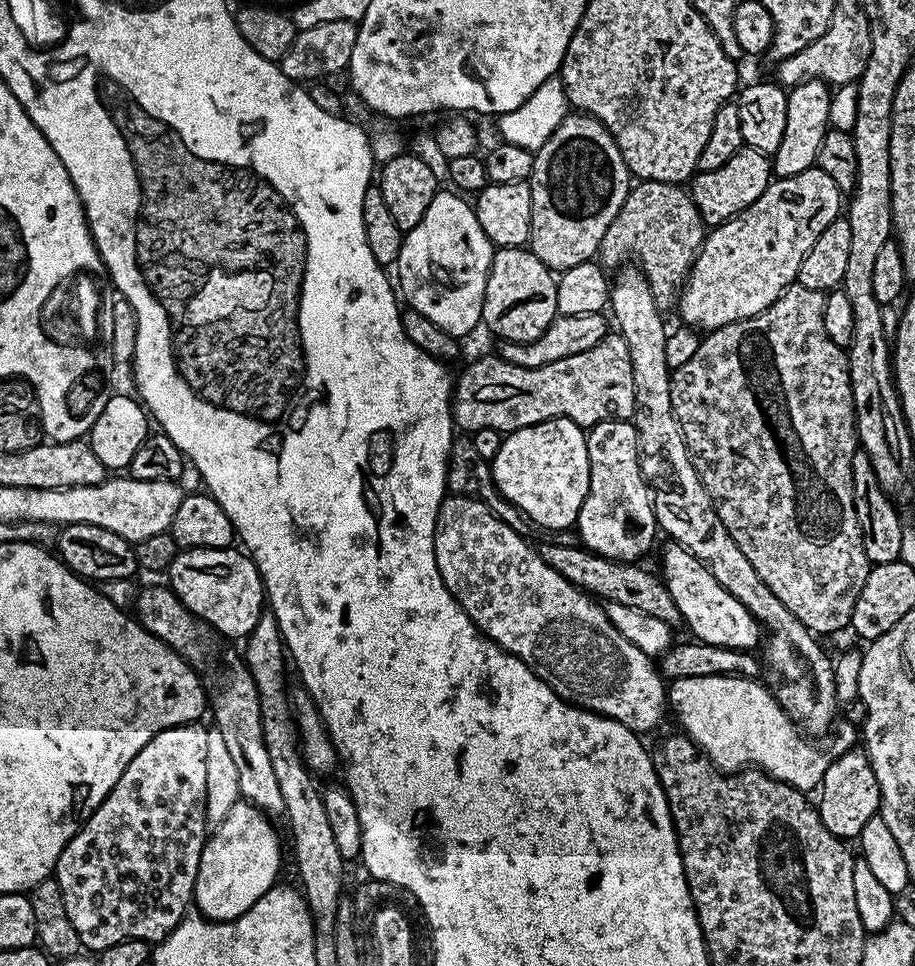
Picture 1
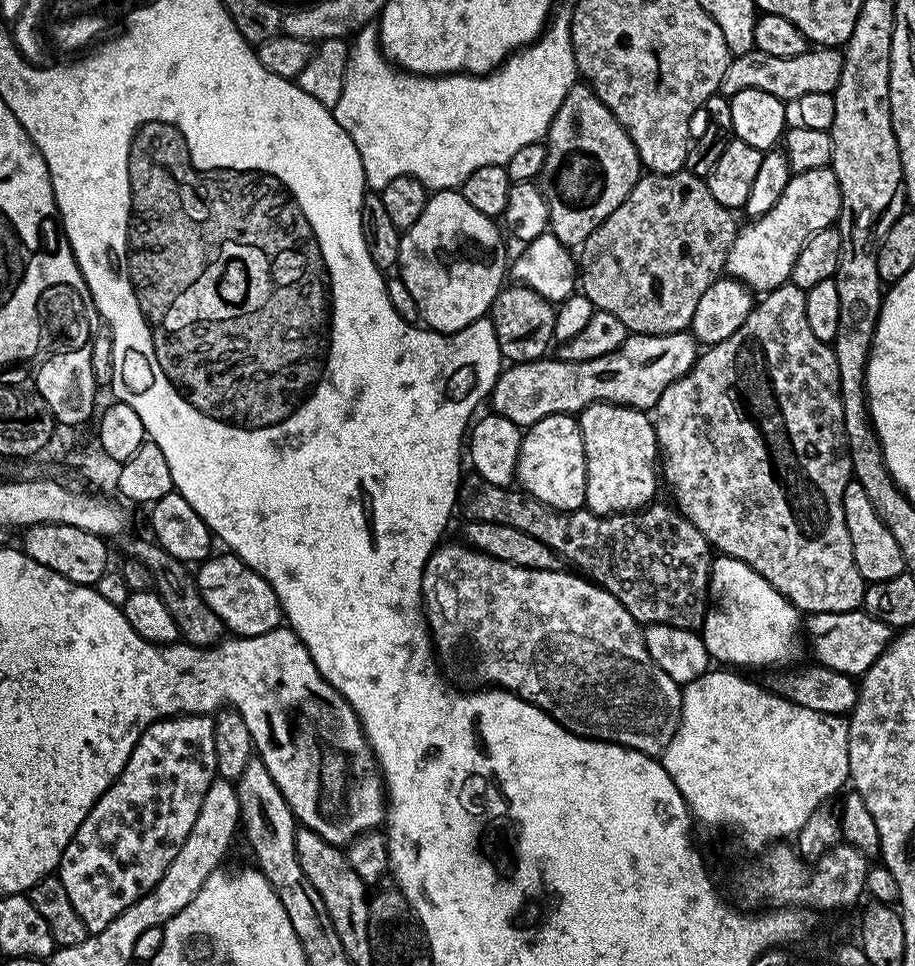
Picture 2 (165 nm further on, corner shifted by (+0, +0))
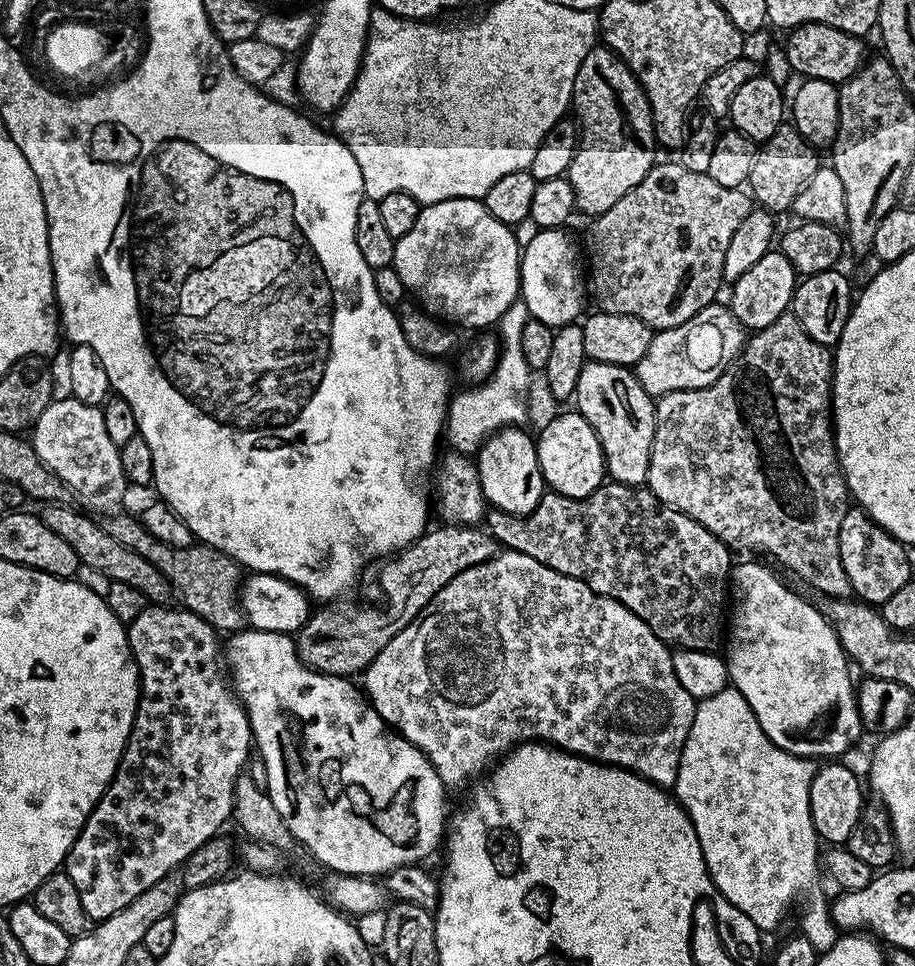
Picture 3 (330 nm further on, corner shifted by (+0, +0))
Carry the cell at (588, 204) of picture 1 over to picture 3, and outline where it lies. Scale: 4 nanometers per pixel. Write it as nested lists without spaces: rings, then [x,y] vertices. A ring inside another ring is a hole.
[[[597,46],[590,50],[590,54],[586,54],[586,58],[582,58],[582,66],[578,66],[570,108],[573,113],[576,111],[574,119],[580,130],[580,145],[576,148],[574,162],[570,162],[566,179],[574,188],[576,212],[585,212],[588,218],[595,218],[610,210],[610,206],[614,206],[622,194],[630,194],[630,190],[634,190],[634,186],[638,186],[638,182],[642,182],[642,178],[646,178],[646,174],[657,163],[658,145],[652,129],[650,102],[644,87],[628,65],[609,48]]]

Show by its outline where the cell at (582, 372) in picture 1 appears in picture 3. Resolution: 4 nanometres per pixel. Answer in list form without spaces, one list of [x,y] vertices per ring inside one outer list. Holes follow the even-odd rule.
[[[720,302],[707,304],[690,322],[659,329],[646,354],[634,365],[638,382],[649,396],[659,398],[668,392],[705,388],[715,382],[744,347],[746,329],[734,318],[732,309]]]

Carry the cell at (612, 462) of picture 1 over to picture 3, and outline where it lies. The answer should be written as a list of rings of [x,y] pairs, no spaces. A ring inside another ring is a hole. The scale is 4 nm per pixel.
[[[588,360],[582,366],[582,374],[578,374],[574,408],[594,426],[594,434],[598,434],[598,442],[602,442],[607,475],[617,484],[647,485],[656,405],[638,382],[635,371],[623,364]]]

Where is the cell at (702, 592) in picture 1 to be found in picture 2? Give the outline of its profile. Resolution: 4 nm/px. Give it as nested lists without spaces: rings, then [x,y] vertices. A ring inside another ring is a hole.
[[[813,612],[806,620],[806,644],[812,647],[815,663],[838,670],[853,678],[863,677],[892,643],[894,630],[886,622],[878,622],[869,612]]]

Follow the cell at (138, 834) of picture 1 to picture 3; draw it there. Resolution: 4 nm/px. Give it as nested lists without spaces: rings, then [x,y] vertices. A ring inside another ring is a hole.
[[[150,606],[127,629],[130,650],[140,671],[140,701],[134,726],[114,778],[62,865],[93,922],[118,914],[122,906],[130,906],[154,882],[173,875],[198,846],[232,820],[236,779],[245,771],[254,748],[248,715],[230,687],[222,663],[222,640],[216,629],[180,606]]]

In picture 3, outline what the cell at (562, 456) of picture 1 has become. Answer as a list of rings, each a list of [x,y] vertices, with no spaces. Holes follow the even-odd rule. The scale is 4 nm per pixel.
[[[569,410],[556,416],[535,437],[538,466],[544,475],[544,483],[551,491],[570,498],[586,498],[594,494],[606,480],[602,442],[594,434],[594,426],[586,422],[579,412]]]

